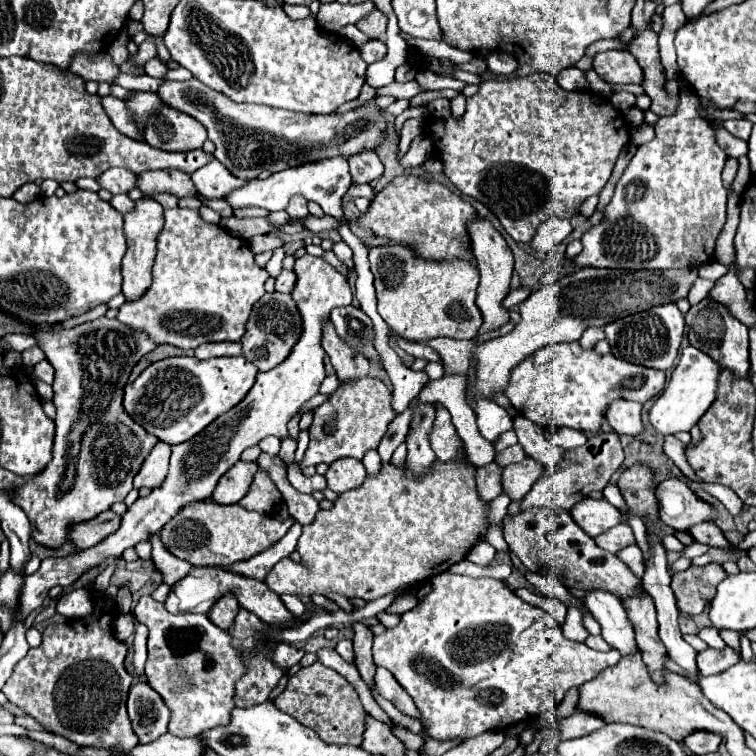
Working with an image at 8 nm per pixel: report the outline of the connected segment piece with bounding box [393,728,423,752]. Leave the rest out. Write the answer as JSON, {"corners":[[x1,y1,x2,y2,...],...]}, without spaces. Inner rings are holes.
{"corners":[[395,728,393,730,395,736,409,748,409,750,415,750,415,752,421,752,421,746,423,746,423,740,419,740,419,734,413,734,405,728]]}

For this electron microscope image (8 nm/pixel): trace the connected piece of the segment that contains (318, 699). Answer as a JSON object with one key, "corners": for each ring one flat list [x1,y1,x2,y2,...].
{"corners":[[315,662,313,666,301,668,297,674,289,676,287,688,275,700,281,712,287,712,297,722,313,728,321,740,327,744,353,744,361,746,365,732,365,710,357,696,357,690,335,670]]}

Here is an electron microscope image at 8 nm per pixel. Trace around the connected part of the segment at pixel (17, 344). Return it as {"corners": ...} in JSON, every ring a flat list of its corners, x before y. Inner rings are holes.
{"corners":[[9,334,9,336,5,336,3,340,5,340,13,350,17,350,17,352,23,352,23,350,27,350,27,348,31,348,31,346,37,344,37,340,35,340,33,336,21,336,21,334]]}

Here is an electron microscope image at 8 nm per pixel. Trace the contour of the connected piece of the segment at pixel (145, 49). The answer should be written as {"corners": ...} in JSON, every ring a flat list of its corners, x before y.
{"corners":[[149,37,138,46,137,54,129,55,129,61,135,65,143,66,147,60,151,60,155,56,157,56,157,46,155,46,155,40]]}

